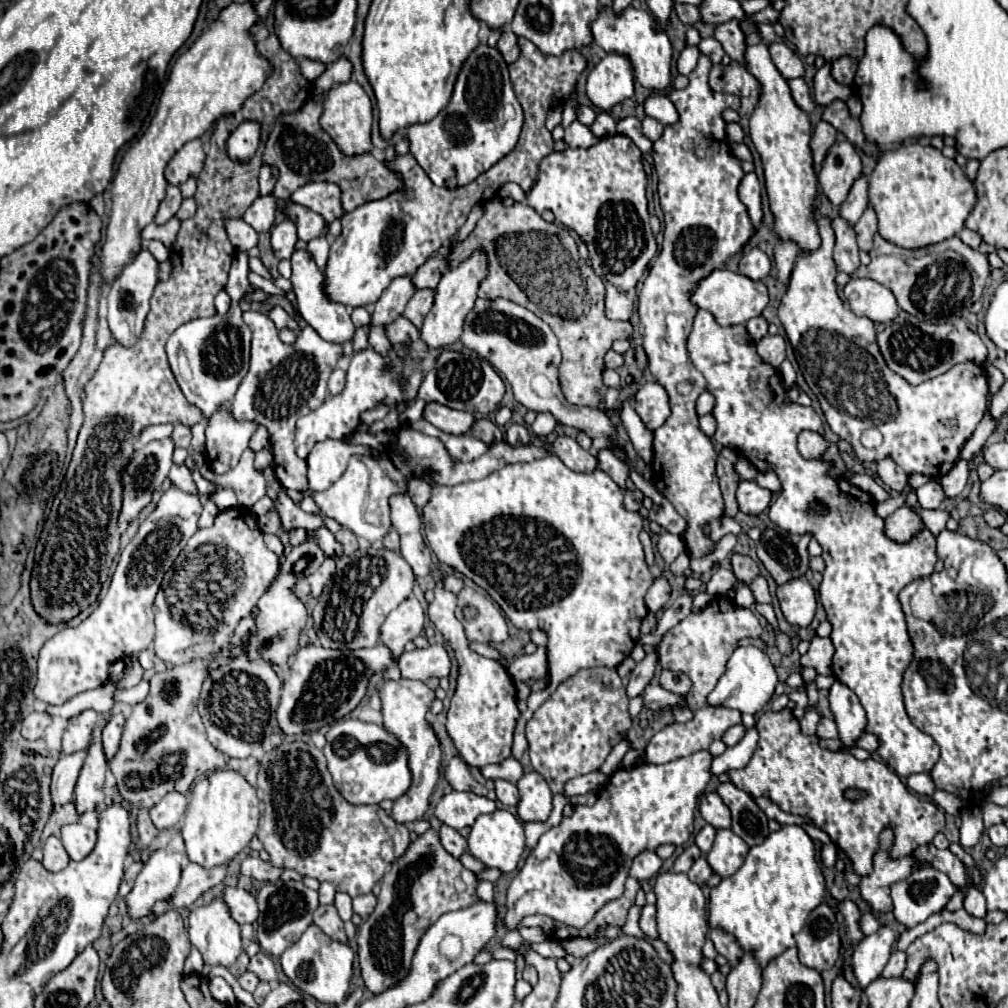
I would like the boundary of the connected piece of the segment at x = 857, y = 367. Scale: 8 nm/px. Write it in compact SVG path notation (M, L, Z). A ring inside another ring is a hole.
M818 219L818 229L822 237L820 249L798 255L788 291L778 307L780 323L794 347L808 387L818 397L830 429L840 439L852 443L860 461L880 461L890 455L906 475L946 475L956 465L964 443L972 437L984 415L988 393L986 371L976 363L962 363L920 385L910 385L900 375L894 375L878 349L874 323L866 317L856 317L838 297L830 219ZM870 427L878 429L884 437L876 449L866 449L860 443L860 435Z

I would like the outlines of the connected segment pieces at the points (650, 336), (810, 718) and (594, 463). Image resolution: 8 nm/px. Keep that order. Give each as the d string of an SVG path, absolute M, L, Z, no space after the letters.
M700 55L696 69L688 75L688 79L690 79L688 87L686 87L684 91L670 91L670 93L668 93L668 97L672 99L674 107L676 107L678 113L680 113L680 121L674 123L674 125L668 125L668 127L664 129L664 135L654 143L654 165L656 165L656 171L658 171L658 197L660 197L660 207L662 207L662 211L664 211L664 243L662 243L662 251L660 251L658 259L654 261L654 265L650 267L650 273L648 273L648 277L646 277L646 281L644 281L644 287L642 287L640 295L638 295L638 299L640 299L638 315L640 315L640 323L644 325L642 347L644 347L646 355L648 355L648 367L650 367L650 371L652 371L652 375L656 377L656 381L658 381L658 383L668 391L668 395L670 395L670 409L672 409L672 415L666 419L666 423L664 423L658 431L654 431L652 483L654 483L656 489L662 491L662 495L674 505L674 509L686 519L688 527L686 527L686 531L682 533L682 539L684 539L684 543L686 543L686 549L688 549L690 559L704 557L704 555L708 555L708 553L716 547L716 541L712 541L712 539L704 533L704 527L702 527L702 525L706 525L706 523L710 523L710 521L714 521L714 519L720 519L720 517L724 515L724 499L722 499L722 495L720 495L718 477L716 477L716 473L714 473L714 471L716 471L716 457L718 457L718 455L716 455L710 437L706 437L706 435L698 429L698 415L696 415L696 409L694 409L694 403L696 403L698 395L700 395L702 391L706 391L706 379L704 379L704 375L702 375L700 371L696 371L696 367L694 367L692 363L688 363L690 357L688 357L688 351L686 351L686 339L688 339L688 333L692 331L692 321L694 321L694 315L696 315L696 305L692 305L688 297L690 297L692 289L698 285L698 281L700 281L702 277L706 277L706 275L708 275L710 271L714 271L714 269L724 267L724 263L726 263L732 255L736 255L736 253L746 245L746 241L752 237L752 233L754 233L754 225L750 223L746 205L738 199L738 185L740 185L740 181L742 181L742 177L744 177L744 171L742 171L742 167L740 167L740 161L730 153L730 147L728 147L728 141L726 141L726 123L724 123L724 119L722 119L722 111L724 111L724 109L728 109L728 107L730 107L730 109L740 109L740 99L738 99L736 95L716 93L716 91L710 89L710 85L708 85L708 71L710 71L710 67L712 67L712 61L710 61L706 55Z
M808 709L806 715L800 719L800 731L802 731L804 735L814 735L814 733L816 733L818 719L820 719L820 715L818 715L814 709Z
M556 437L554 441L546 441L550 443L550 453L560 457L564 461L566 467L570 467L572 471L578 473L592 473L598 467L598 459L594 455L590 455L586 449L582 449L576 439L572 437Z

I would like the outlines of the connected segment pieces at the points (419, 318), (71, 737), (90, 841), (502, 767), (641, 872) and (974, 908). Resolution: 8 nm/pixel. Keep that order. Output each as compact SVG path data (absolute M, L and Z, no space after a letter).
M420 289L414 293L414 297L408 301L406 309L404 309L404 317L410 319L410 323L414 323L418 329L422 327L424 317L428 315L428 311L432 309L434 303L434 291L432 289Z
M92 709L80 713L74 719L70 719L68 729L64 731L62 751L64 753L74 753L74 751L86 749L90 745L90 735L92 735L96 725L98 725L98 713L92 711Z
M72 823L62 827L62 843L74 861L82 861L90 855L96 845L96 831L84 827L82 823Z
M508 757L506 761L498 763L498 765L486 765L486 767L480 767L480 773L484 779L506 779L510 783L516 783L520 781L520 777L524 775L522 773L522 765L514 759L514 757Z
M642 851L634 863L632 863L632 869L630 869L630 875L638 881L646 881L650 877L654 877L662 867L662 859L654 853L654 851Z
M976 887L968 889L966 899L964 899L964 909L974 917L984 917L986 915L986 899Z

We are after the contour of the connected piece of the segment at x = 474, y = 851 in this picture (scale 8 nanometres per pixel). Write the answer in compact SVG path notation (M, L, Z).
M496 809L490 815L480 815L476 823L472 825L472 831L468 835L468 849L470 855L480 859L486 867L496 867L504 873L510 873L516 869L526 845L524 845L524 825L522 821L512 815L506 809Z

